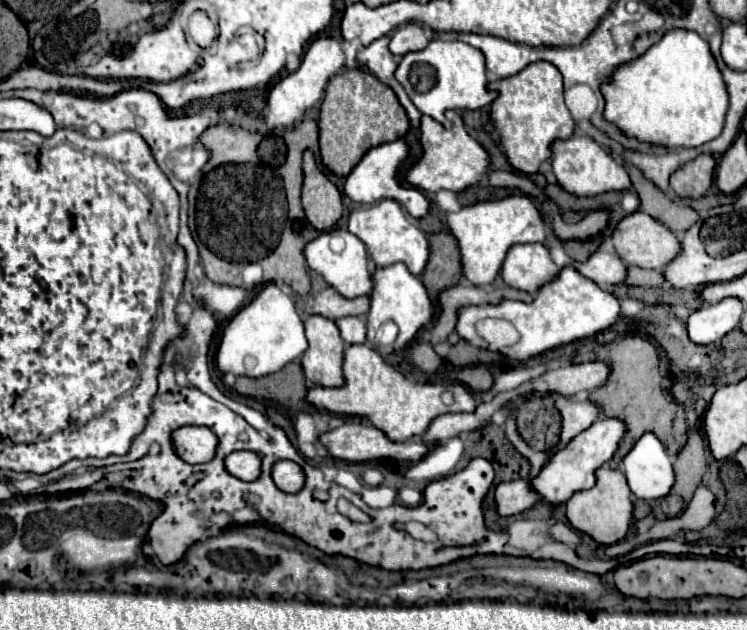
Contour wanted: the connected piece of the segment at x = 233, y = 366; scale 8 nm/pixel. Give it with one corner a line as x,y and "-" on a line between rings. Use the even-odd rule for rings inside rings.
267,284
227,324
217,350
217,366
221,372
233,372
235,376
267,376
279,372
285,364
301,358
307,346
305,322
299,316
295,302
275,284

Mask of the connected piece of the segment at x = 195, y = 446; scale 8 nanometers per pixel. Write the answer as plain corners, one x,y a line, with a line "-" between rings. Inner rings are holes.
183,426
175,430
175,452
189,464
201,464
215,458
219,438
205,426

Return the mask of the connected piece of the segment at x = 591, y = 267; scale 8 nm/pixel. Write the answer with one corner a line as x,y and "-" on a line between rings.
595,252
587,262
575,264
575,268
601,288
621,284
627,278
627,264
617,252

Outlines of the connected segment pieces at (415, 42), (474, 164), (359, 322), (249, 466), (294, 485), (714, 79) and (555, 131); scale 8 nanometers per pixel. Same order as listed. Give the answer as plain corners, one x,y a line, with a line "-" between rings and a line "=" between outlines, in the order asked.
409,22
409,24
403,24
401,28
397,28
393,32
389,50
395,56
405,56
409,52
423,50
427,44
429,44
429,38
425,36
423,26
421,24
415,24
415,22
=
447,110
445,114
451,120
451,128
445,128
443,124
435,122
433,118
423,116
421,118
421,144
423,144
423,156
421,160
409,170
407,182
415,188
421,188
425,192
439,192
439,190
451,190
451,192
463,192
469,186
477,184
491,166
489,152
467,134
463,128
463,120
457,112
=
359,316
339,318
337,326
341,330
341,338
345,340
345,344
363,344
363,342
367,342
367,326
365,326
363,318
359,318
=
235,452
225,458
225,468
239,480
253,482
261,474
261,456
257,452
=
279,460
273,466
273,480
279,486
279,490
297,494
305,486
305,472
299,464
291,460
=
671,30
661,42
651,46
635,62
623,64
613,72
613,80
601,86
601,92
607,100
605,118
619,126
629,136
635,136
643,142
653,142
669,148
681,146
703,146
705,142
717,138
725,124
725,114
729,108
729,94
723,82
723,76
717,68
717,62
709,50
709,44
695,32
689,30
=
535,62
523,68
519,74
497,82
499,96
491,104
491,118
501,134
509,164
523,172
535,174
539,164
551,158
551,144
555,138
569,138
575,132
575,120
571,118
563,100
563,80
555,66
549,62

